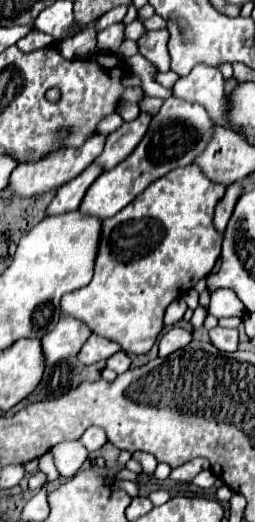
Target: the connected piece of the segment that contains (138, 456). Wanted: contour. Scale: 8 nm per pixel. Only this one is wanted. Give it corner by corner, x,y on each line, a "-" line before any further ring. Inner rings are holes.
138,451
132,455
132,458
140,462
142,469
152,478
154,477
155,468
157,467
157,460
151,454
146,452

